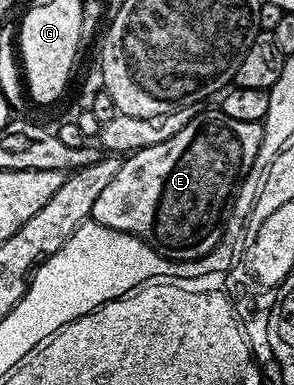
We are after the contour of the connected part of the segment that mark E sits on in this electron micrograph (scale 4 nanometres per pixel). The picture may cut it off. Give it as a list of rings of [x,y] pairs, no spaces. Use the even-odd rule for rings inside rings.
[[[219,111],[213,113],[197,112],[194,119],[190,119],[190,123],[186,123],[186,127],[182,127],[182,131],[178,131],[178,135],[170,135],[170,139],[166,139],[166,143],[157,143],[155,147],[146,147],[139,149],[138,152],[125,156],[120,162],[120,170],[118,175],[114,175],[114,179],[110,179],[109,185],[102,190],[102,195],[98,195],[92,208],[91,220],[110,227],[114,231],[122,231],[123,233],[133,233],[138,238],[143,239],[147,245],[152,246],[161,257],[167,257],[174,261],[191,261],[199,257],[207,256],[207,253],[221,244],[222,235],[226,233],[223,226],[215,227],[220,215],[227,215],[232,212],[232,204],[236,201],[236,190],[239,189],[241,183],[246,179],[246,175],[250,171],[250,167],[254,167],[254,159],[258,155],[258,151],[262,147],[262,139],[264,138],[264,127],[259,121],[254,123],[242,123],[239,119],[230,119],[230,115]]]

